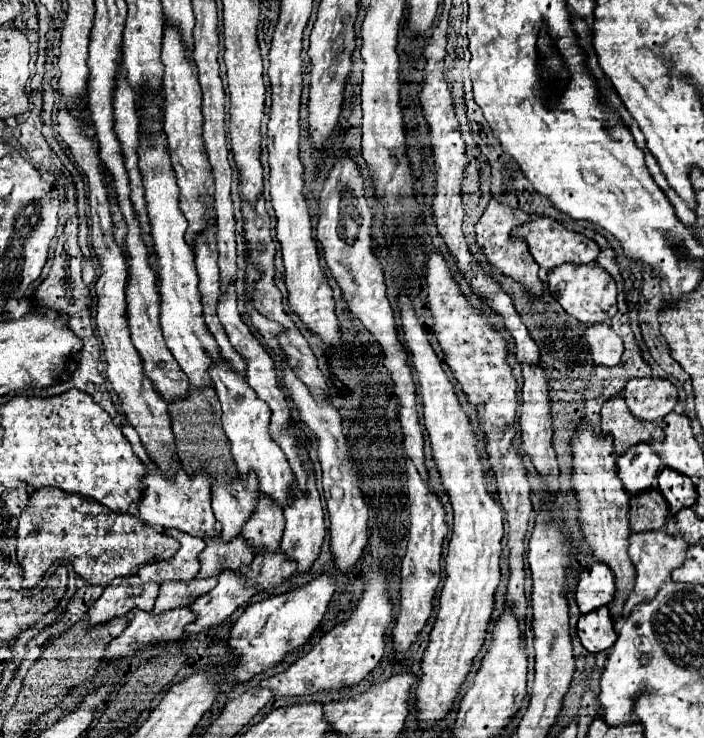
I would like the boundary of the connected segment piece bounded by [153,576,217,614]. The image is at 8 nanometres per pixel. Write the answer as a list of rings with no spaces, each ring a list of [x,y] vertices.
[[[217,576],[211,578],[195,578],[195,580],[169,580],[169,584],[161,584],[153,614],[161,614],[165,610],[173,610],[173,608],[181,608],[191,604],[197,596],[207,594],[211,588],[215,588],[217,584]]]

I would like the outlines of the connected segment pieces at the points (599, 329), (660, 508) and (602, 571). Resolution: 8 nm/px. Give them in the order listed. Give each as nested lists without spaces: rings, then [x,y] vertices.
[[[607,322],[593,324],[587,328],[585,338],[591,346],[593,362],[597,366],[617,366],[623,354],[623,340],[611,330]]]
[[[649,488],[649,492],[643,492],[641,496],[631,496],[629,504],[631,532],[651,532],[665,526],[665,520],[669,516],[669,504],[657,488]]]
[[[589,562],[577,584],[575,600],[581,614],[597,610],[613,600],[615,576],[605,562]]]

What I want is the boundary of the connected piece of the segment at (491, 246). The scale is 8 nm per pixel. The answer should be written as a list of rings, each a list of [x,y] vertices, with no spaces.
[[[491,198],[483,216],[479,218],[475,230],[477,230],[477,244],[485,250],[487,254],[487,260],[495,266],[495,270],[511,276],[513,280],[521,282],[525,286],[525,290],[531,294],[531,296],[539,296],[543,292],[541,288],[541,280],[537,276],[539,272],[539,266],[537,262],[533,260],[533,256],[529,254],[529,248],[525,244],[525,240],[521,238],[513,238],[511,230],[515,226],[521,226],[525,222],[529,222],[531,218],[535,218],[537,214],[527,214],[527,212],[521,212],[521,208],[509,208],[507,204],[501,204],[497,198]]]

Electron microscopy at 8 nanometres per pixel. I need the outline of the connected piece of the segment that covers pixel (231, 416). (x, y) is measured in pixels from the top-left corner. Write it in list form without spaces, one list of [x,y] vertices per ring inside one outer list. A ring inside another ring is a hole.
[[[221,358],[221,364],[213,364],[213,368],[209,368],[209,376],[223,406],[223,430],[231,442],[231,454],[239,474],[245,476],[249,470],[253,470],[259,478],[261,492],[277,500],[279,506],[285,506],[285,500],[289,500],[289,488],[293,484],[293,472],[279,444],[269,434],[269,406],[261,402],[261,398],[249,388],[247,380],[235,368],[231,368],[229,360]]]

